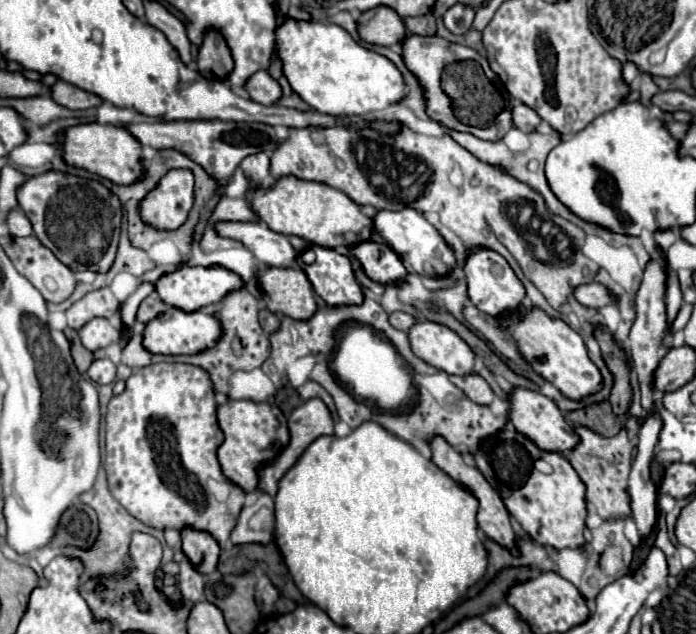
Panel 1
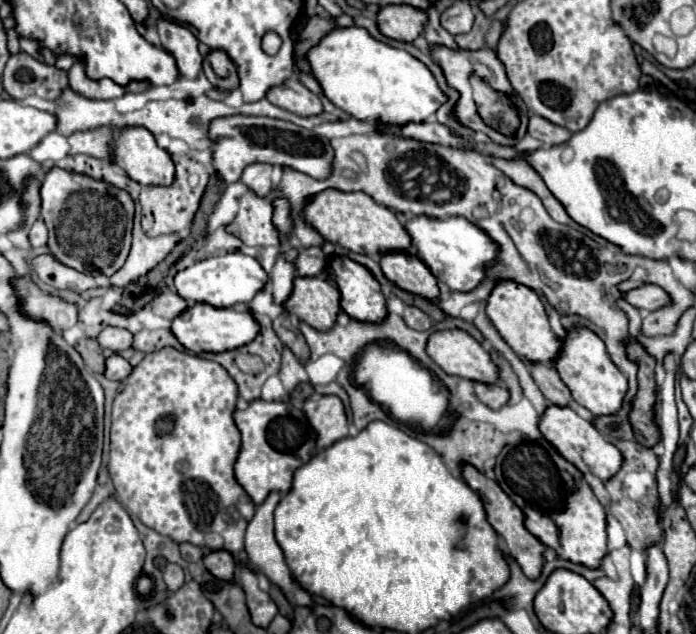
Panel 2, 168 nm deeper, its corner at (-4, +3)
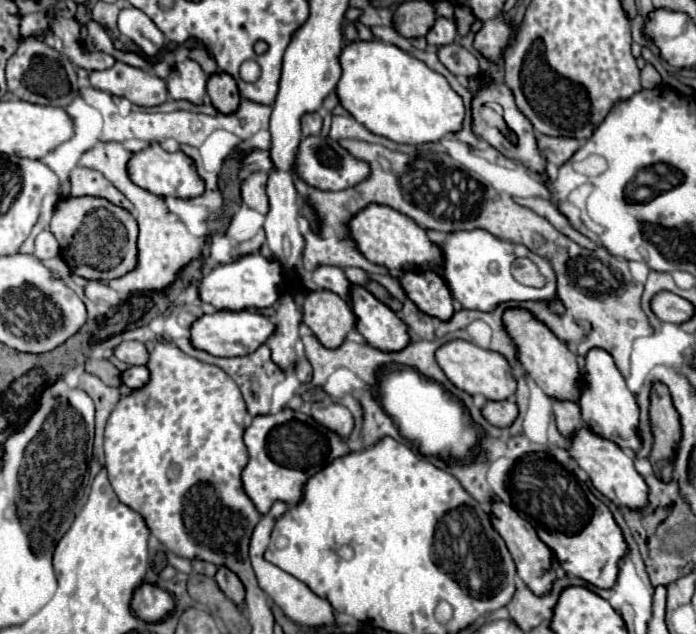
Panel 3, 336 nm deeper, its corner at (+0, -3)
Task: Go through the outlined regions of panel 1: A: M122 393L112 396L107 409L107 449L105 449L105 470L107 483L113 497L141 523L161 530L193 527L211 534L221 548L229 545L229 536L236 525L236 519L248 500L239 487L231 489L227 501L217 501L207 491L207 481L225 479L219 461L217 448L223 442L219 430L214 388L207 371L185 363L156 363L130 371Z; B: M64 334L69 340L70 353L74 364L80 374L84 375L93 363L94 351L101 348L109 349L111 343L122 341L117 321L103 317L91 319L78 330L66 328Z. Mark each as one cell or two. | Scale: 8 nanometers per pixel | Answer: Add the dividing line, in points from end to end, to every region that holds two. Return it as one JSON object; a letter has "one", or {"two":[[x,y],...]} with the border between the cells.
{"A":"one","B":{"two":[[78,330],[77,336],[79,341],[92,352]]}}

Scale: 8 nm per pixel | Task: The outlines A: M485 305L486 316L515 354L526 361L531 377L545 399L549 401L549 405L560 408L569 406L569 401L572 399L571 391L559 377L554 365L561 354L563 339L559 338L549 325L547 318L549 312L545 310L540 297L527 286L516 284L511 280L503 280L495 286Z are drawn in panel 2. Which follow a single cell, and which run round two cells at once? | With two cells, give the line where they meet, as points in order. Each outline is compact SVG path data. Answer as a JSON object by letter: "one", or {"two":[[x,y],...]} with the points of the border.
{"A":{"two":[[526,362],[540,362],[553,363]]}}

